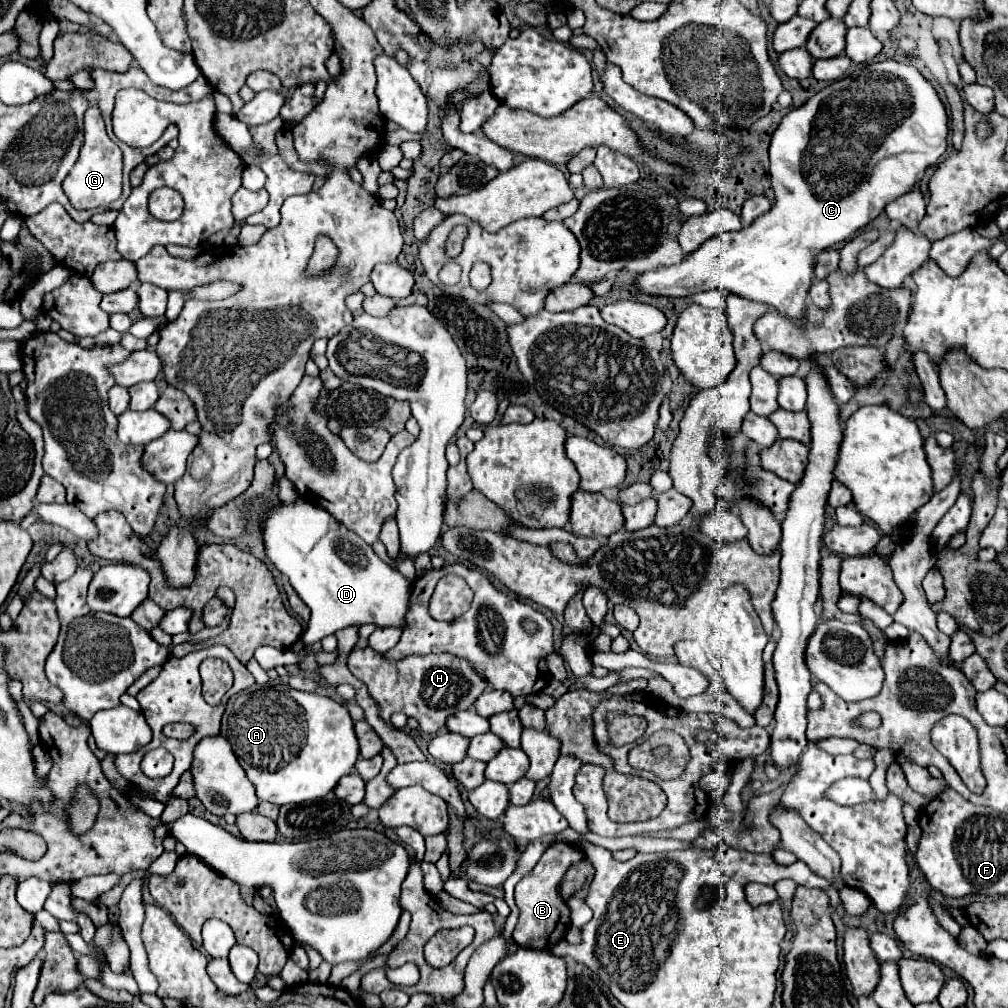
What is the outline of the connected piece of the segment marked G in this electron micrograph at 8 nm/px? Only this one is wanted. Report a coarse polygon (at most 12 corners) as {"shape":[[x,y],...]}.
{"shape":[[99,109],[85,113],[85,145],[63,191],[75,209],[121,195],[121,149]]}

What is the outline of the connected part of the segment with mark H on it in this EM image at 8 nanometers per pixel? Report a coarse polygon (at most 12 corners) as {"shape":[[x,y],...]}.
{"shape":[[349,653],[383,721],[415,717],[423,733],[475,705],[487,683],[449,653],[389,663]]}

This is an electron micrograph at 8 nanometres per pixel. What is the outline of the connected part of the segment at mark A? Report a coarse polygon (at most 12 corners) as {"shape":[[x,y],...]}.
{"shape":[[287,683],[241,693],[227,739],[261,801],[365,797],[353,719]]}

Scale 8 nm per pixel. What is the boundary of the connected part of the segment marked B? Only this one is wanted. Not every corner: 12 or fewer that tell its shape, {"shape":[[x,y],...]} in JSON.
{"shape":[[567,843],[545,851],[515,885],[513,941],[551,949],[571,927],[557,885],[583,859]]}

